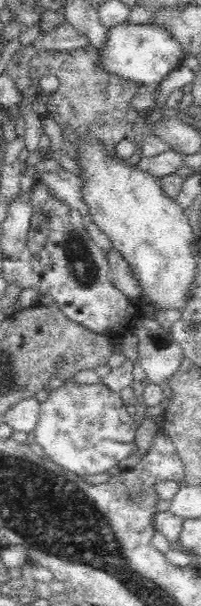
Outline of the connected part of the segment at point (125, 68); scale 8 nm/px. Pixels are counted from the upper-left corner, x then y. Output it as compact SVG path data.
M126 20L105 29L105 40L97 49L97 69L142 85L158 85L184 59L185 51L176 39L160 25L134 24Z

